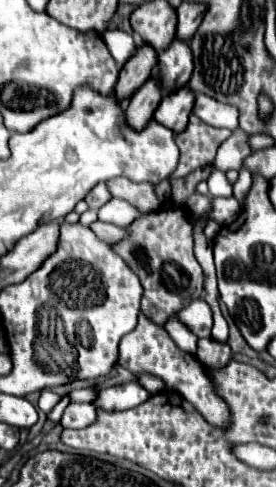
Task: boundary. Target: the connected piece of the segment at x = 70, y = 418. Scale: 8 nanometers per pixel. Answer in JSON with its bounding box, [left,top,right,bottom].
[60,402,96,428]

